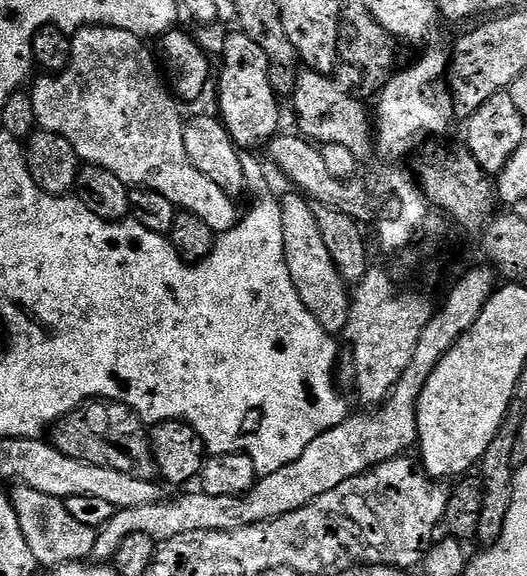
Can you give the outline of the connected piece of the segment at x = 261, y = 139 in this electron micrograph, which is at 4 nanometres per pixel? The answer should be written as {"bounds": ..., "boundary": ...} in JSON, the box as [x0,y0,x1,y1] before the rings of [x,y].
{"bounds":[217,30,280,149],"boundary":[[[241,30],[234,33],[222,44],[222,73],[217,73],[218,108],[220,119],[226,125],[228,134],[239,149],[258,148],[269,145],[279,135],[278,103],[280,97],[270,81],[271,62],[268,54],[248,38]]]}

